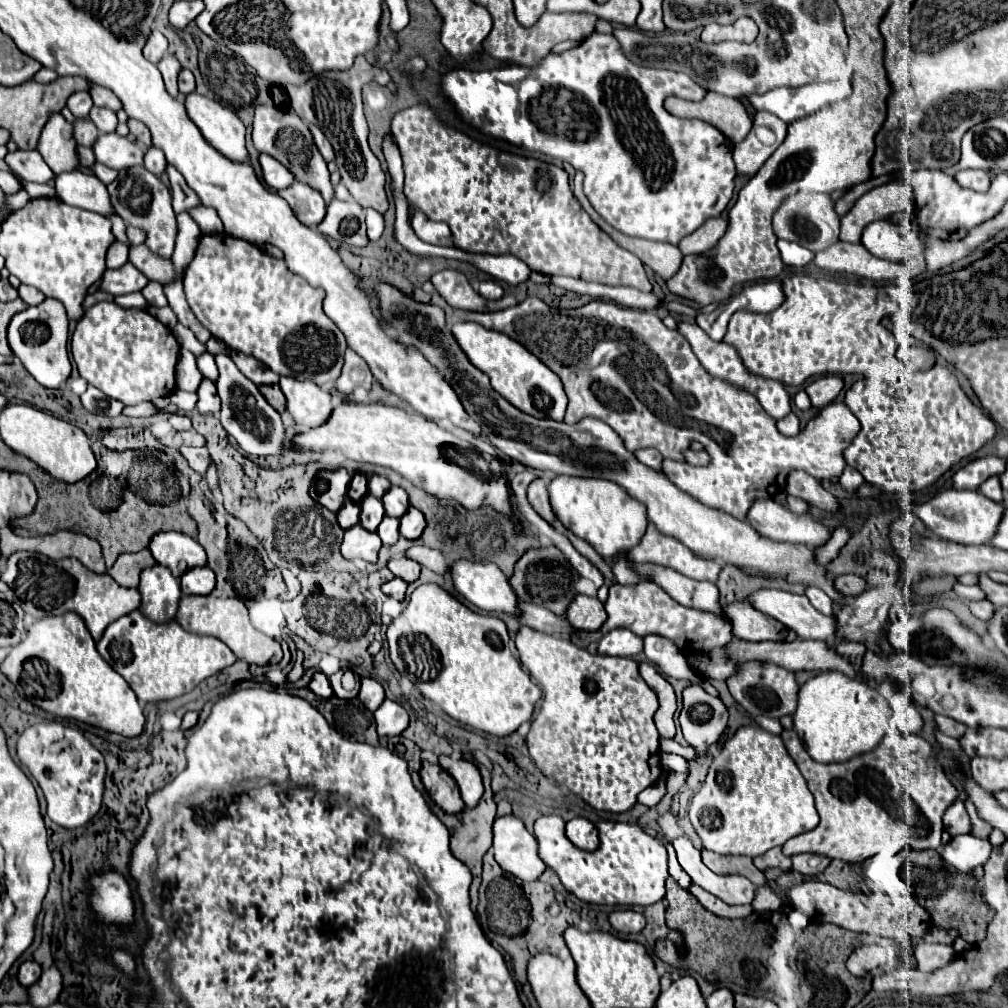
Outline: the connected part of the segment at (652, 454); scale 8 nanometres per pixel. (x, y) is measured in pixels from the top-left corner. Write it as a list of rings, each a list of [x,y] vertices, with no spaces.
[[[638,449],[634,455],[638,455],[640,461],[646,461],[648,467],[652,467],[652,469],[660,469],[662,461],[664,461],[664,457],[656,449]]]

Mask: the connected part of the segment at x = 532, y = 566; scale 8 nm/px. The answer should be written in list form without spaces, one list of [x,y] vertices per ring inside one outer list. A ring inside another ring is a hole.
[[[554,545],[550,547],[538,547],[538,549],[528,549],[518,563],[514,565],[514,573],[508,579],[510,587],[514,593],[526,601],[534,603],[540,607],[550,609],[554,615],[566,615],[568,605],[576,597],[576,581],[578,581],[578,571],[570,565],[570,561],[562,555],[562,551]]]

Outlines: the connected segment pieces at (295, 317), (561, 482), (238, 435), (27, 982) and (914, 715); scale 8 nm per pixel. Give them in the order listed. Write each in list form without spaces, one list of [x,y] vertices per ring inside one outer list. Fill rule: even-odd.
[[[226,233],[200,237],[196,255],[184,273],[184,291],[196,319],[230,349],[256,357],[278,375],[294,377],[300,381],[330,385],[340,377],[346,337],[322,311],[322,289],[312,287],[300,275],[294,275],[284,261],[270,257],[260,247],[242,239],[234,239]]]
[[[556,475],[548,485],[548,493],[550,493],[550,507],[556,519],[576,537],[588,541],[604,559],[612,559],[618,557],[622,551],[630,551],[634,545],[638,545],[642,533],[646,533],[648,527],[646,505],[632,499],[614,481]]]
[[[216,355],[216,363],[220,371],[216,387],[222,399],[220,423],[226,429],[226,433],[232,435],[238,441],[238,445],[250,455],[278,455],[282,449],[286,449],[284,425],[280,421],[280,413],[268,405],[258,387],[240,373],[240,369],[234,365],[234,361],[228,355]]]
[[[24,961],[18,969],[18,981],[24,987],[30,987],[34,981],[38,981],[40,975],[42,975],[42,967],[36,961]]]
[[[898,689],[896,701],[892,701],[892,709],[894,709],[892,719],[902,735],[918,735],[922,731],[922,725],[924,725],[922,715],[914,707],[912,699],[906,697],[906,693],[902,693],[900,689]]]

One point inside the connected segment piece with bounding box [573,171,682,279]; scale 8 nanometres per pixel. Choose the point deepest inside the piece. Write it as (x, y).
(663, 258)

